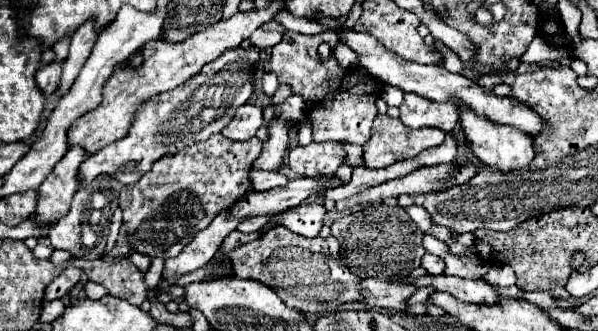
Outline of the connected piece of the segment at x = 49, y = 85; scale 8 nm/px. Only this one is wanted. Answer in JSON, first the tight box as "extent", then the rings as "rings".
{"extent":[36,62,64,96],"rings":[[[50,62],[50,64],[46,64],[44,68],[40,68],[40,72],[36,74],[36,82],[38,82],[38,86],[44,90],[46,96],[52,94],[52,92],[58,88],[62,68],[64,68],[64,62]]]}

